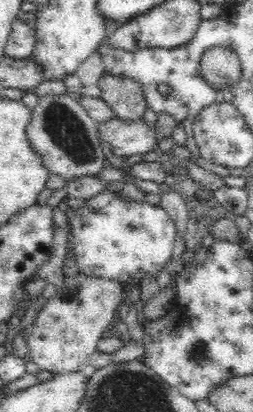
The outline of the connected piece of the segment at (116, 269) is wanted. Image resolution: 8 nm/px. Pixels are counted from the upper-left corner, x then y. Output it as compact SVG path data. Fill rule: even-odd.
M109 190L89 197L79 208L76 207L70 228L79 271L90 277L105 277L120 283L129 282L132 279L142 281L149 275L156 277L170 261L174 239L176 239L174 220L159 204L150 205L145 200L135 201L127 197L120 199L116 192Z

